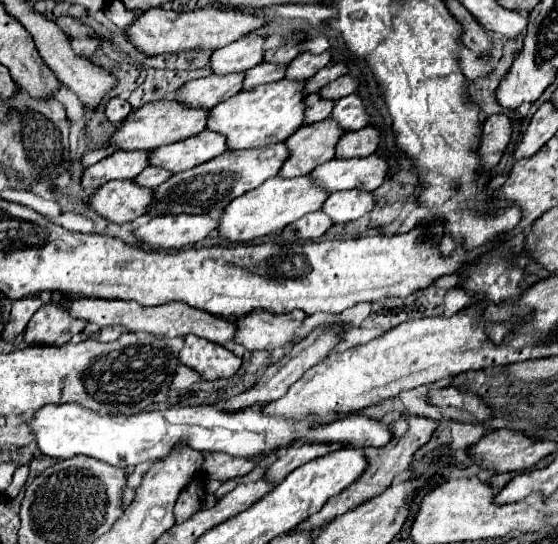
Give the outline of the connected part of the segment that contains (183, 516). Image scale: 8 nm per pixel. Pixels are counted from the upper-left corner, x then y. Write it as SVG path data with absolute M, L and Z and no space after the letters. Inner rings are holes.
M196 472L192 476L192 480L184 486L184 490L178 496L178 502L174 506L174 516L176 516L176 524L182 524L184 520L192 518L196 512L202 510L204 506L204 496L206 496L206 482L208 482L208 474L206 472Z

